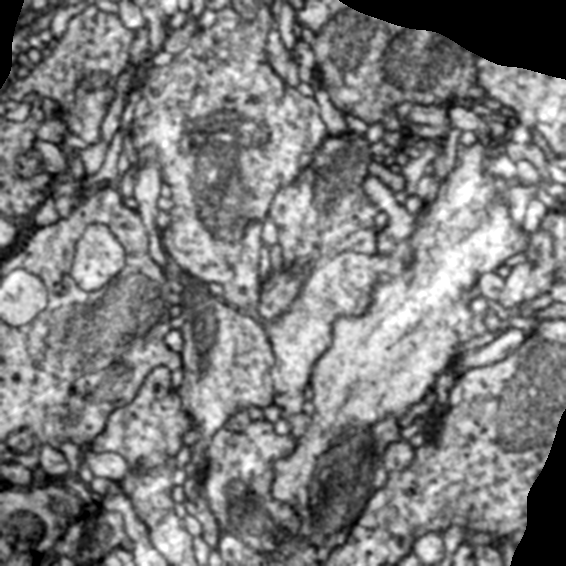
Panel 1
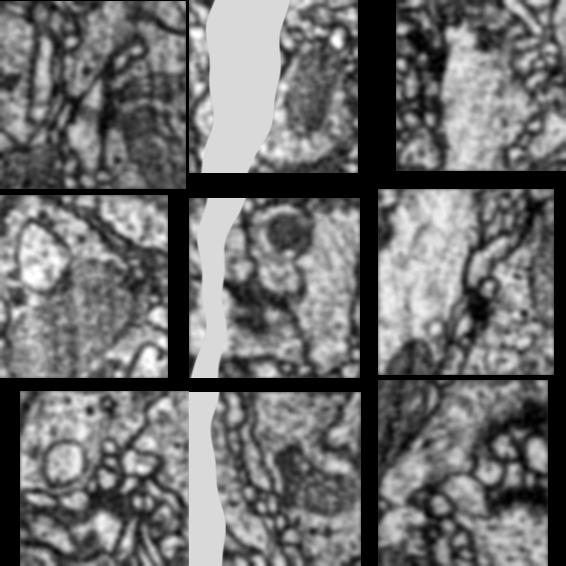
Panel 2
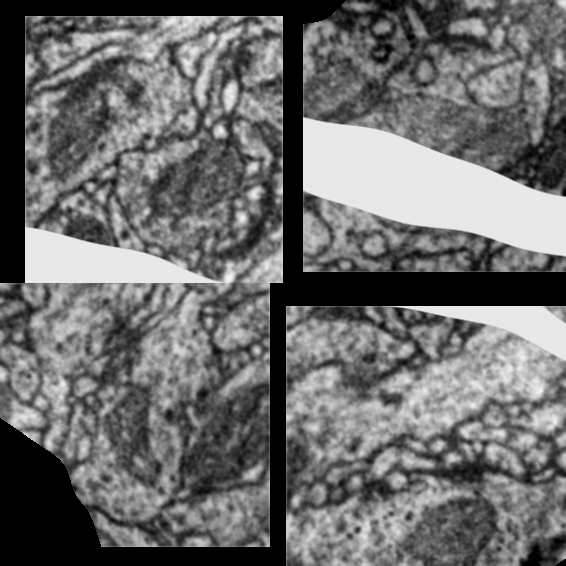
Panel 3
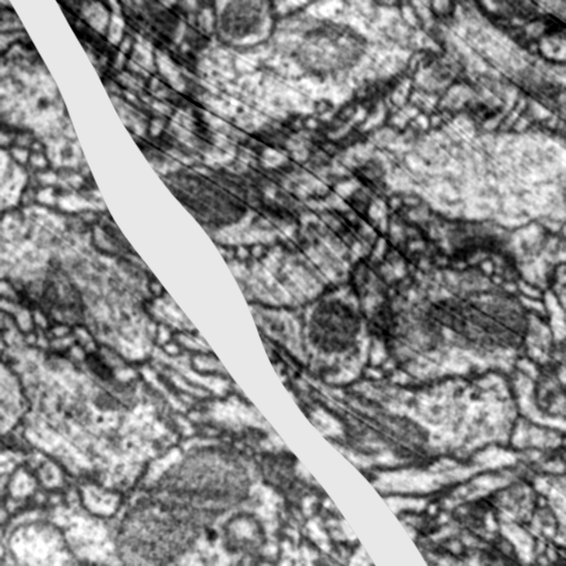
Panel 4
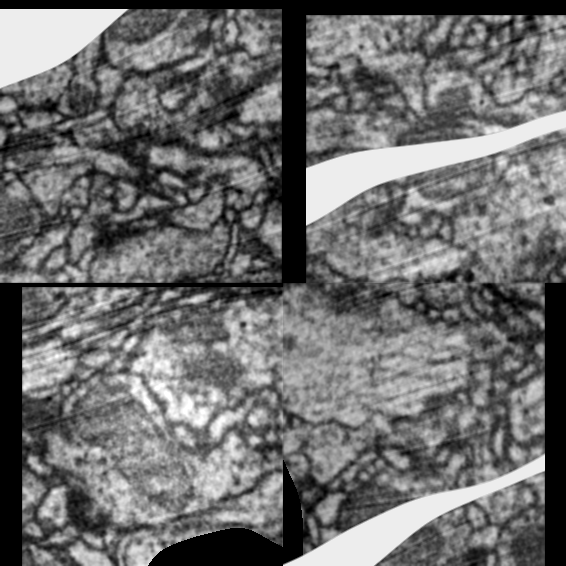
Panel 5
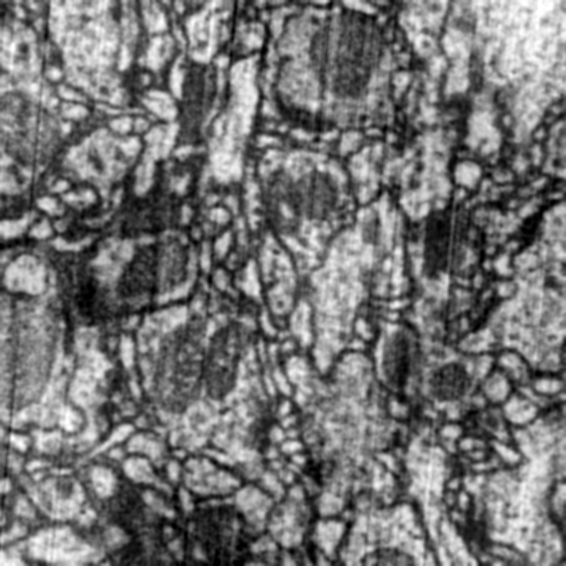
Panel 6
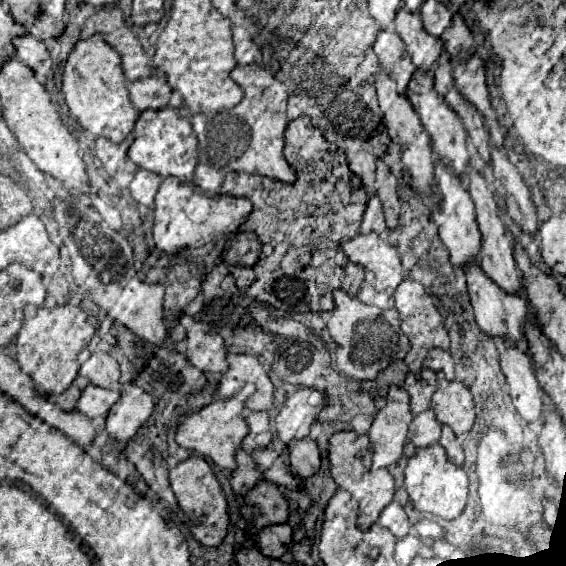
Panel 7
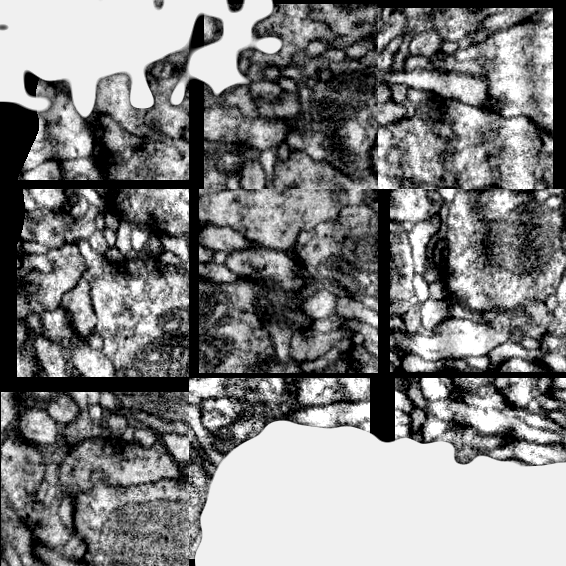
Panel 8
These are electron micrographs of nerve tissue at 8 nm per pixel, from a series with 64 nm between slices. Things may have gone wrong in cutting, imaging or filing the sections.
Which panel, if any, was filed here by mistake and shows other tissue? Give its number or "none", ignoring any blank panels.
7

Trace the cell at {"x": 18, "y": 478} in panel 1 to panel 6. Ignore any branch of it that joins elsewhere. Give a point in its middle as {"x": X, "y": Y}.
{"x": 105, "y": 484}

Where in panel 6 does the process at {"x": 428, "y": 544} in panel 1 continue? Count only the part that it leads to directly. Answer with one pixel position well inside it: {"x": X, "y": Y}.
{"x": 516, "y": 409}

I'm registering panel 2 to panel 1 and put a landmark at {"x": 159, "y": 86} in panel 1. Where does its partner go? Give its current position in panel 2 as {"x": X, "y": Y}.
{"x": 74, "y": 70}

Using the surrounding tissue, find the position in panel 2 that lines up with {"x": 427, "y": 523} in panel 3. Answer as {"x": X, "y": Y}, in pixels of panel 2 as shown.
{"x": 541, "y": 288}

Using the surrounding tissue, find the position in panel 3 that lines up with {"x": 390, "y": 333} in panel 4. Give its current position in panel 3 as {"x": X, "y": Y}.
{"x": 129, "y": 210}

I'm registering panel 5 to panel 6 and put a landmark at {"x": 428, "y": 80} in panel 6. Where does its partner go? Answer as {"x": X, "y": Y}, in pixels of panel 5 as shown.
{"x": 395, "y": 432}

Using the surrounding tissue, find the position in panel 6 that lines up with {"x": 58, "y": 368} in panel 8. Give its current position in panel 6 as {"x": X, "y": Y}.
{"x": 152, "y": 489}

